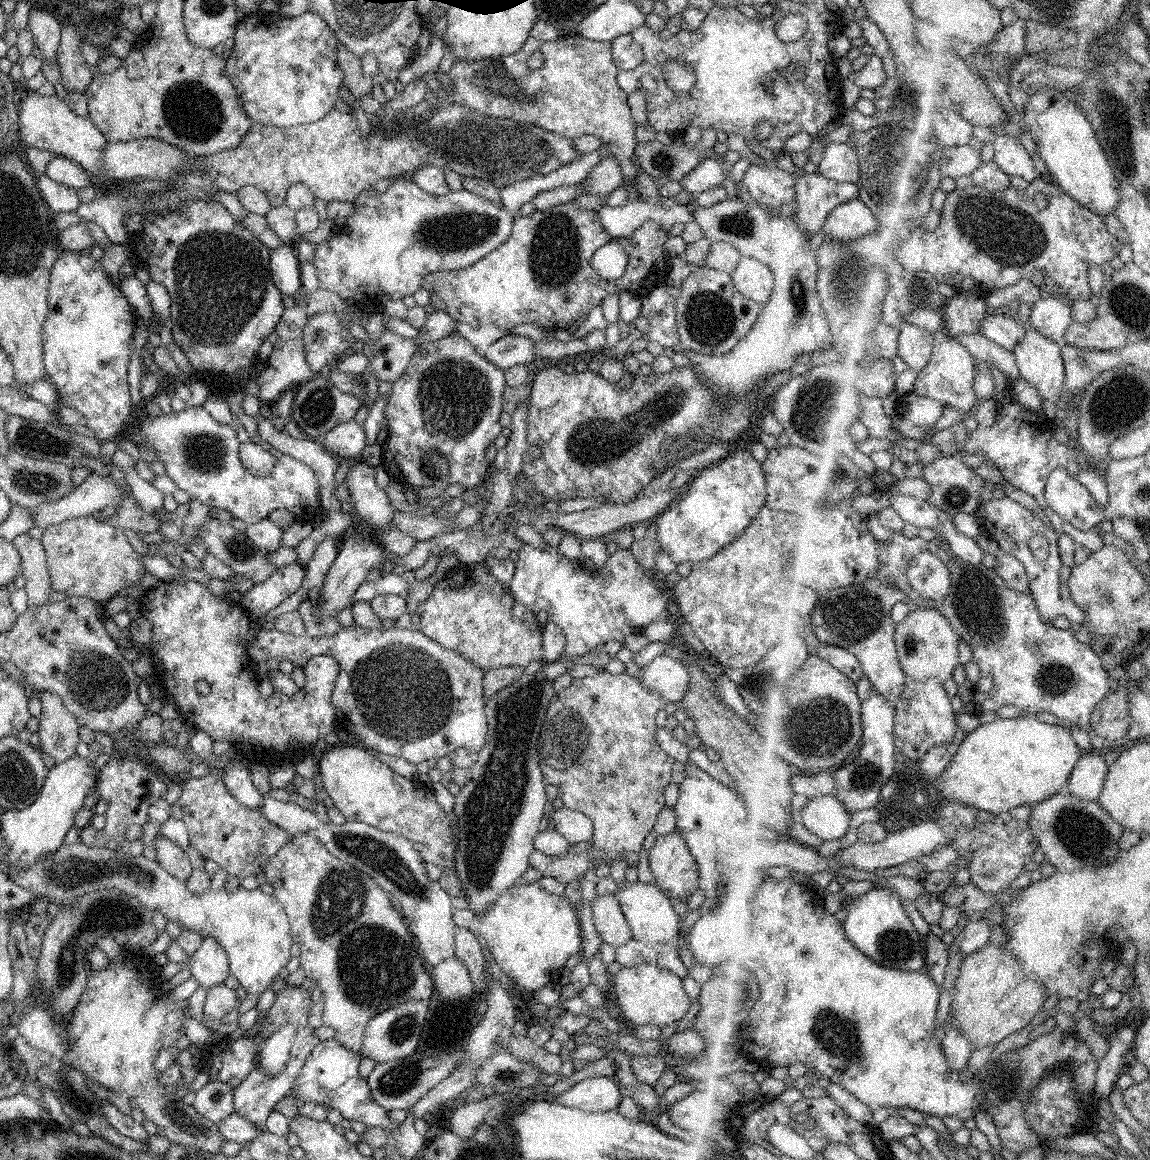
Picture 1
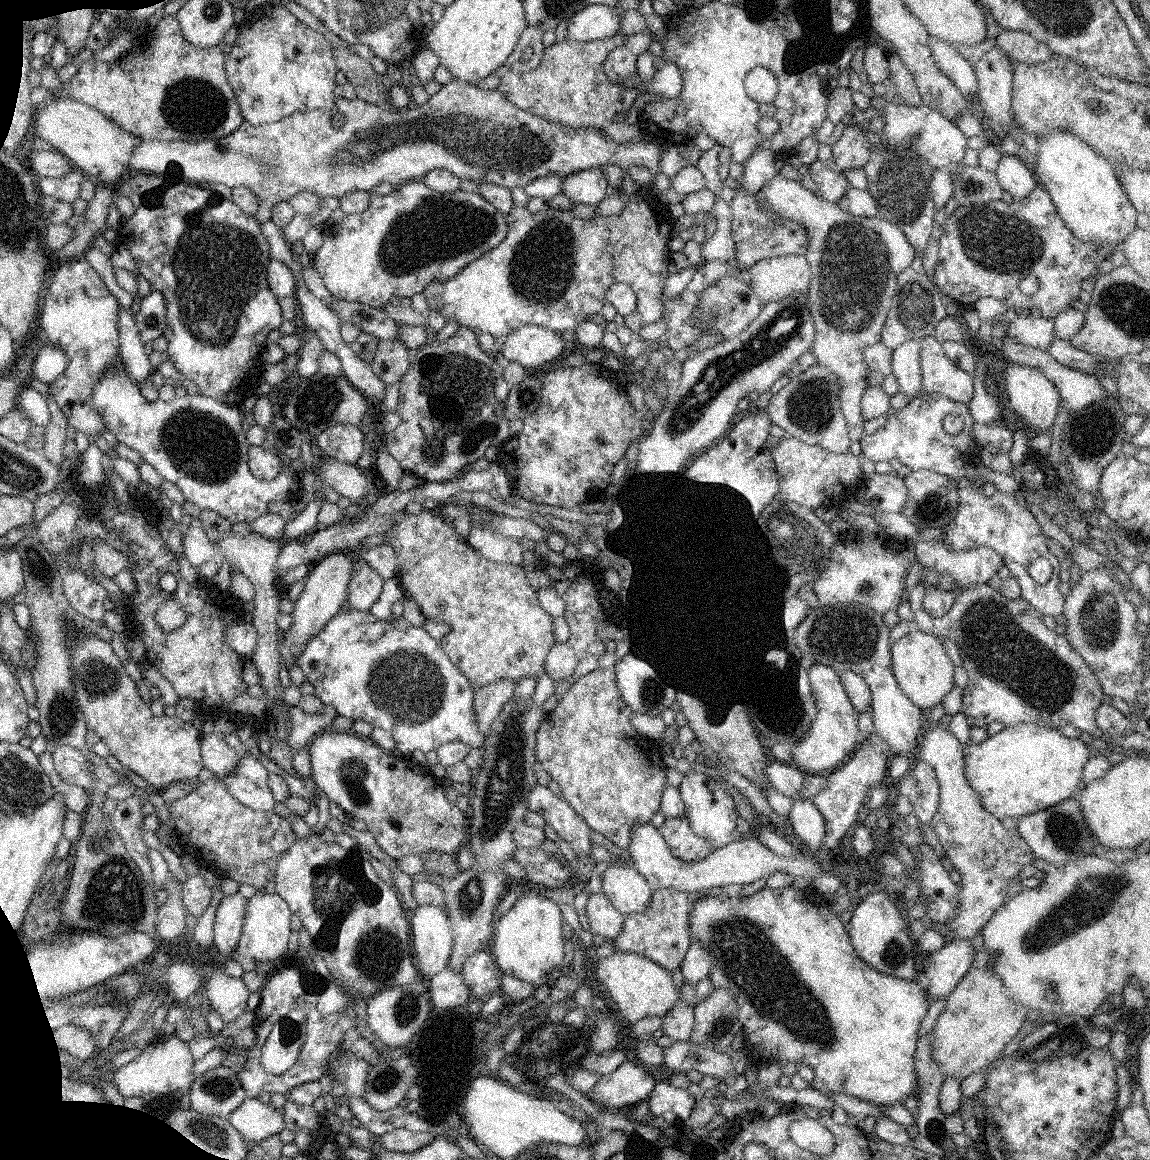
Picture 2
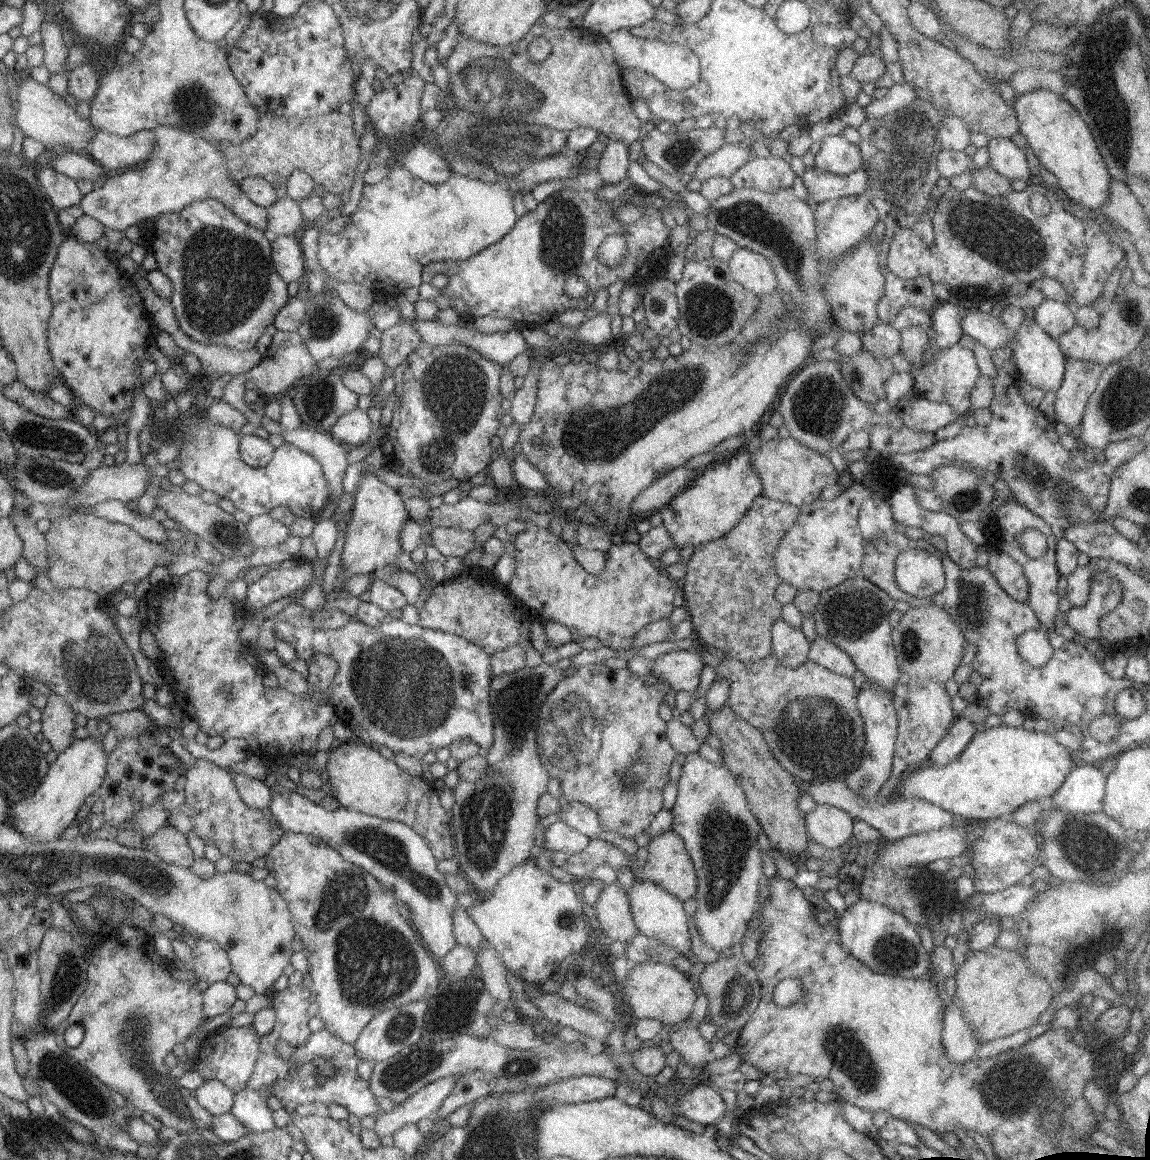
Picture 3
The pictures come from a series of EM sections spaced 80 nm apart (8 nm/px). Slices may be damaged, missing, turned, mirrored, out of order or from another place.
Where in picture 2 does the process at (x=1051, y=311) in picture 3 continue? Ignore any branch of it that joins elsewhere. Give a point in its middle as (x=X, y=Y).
(x=1037, y=332)

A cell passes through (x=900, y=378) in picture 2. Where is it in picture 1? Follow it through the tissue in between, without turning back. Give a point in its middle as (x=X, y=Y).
(x=915, y=346)

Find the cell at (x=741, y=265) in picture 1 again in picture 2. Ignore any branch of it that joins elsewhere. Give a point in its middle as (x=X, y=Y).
(x=772, y=279)

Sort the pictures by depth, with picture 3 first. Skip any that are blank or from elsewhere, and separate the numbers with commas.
3, 1, 2

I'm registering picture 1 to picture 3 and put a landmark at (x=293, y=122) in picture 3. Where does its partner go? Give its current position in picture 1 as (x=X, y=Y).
(x=292, y=128)

